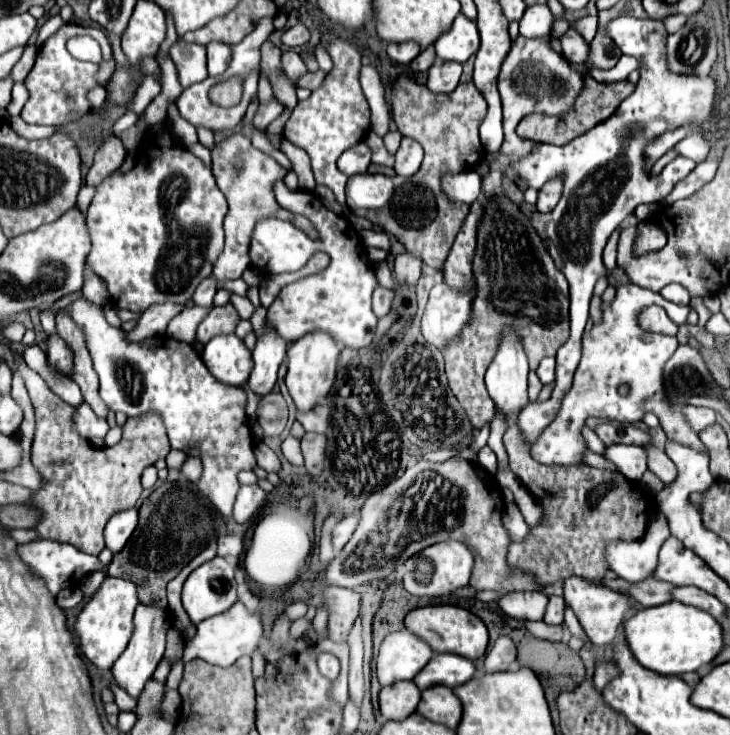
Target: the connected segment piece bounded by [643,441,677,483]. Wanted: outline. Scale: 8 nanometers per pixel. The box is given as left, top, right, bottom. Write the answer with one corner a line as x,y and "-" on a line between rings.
651,441
643,445
645,453
647,453
647,467
663,481
663,483
669,483
673,481
673,477
677,477
675,473
675,465
673,461
665,455
665,451
661,451
657,445
653,445

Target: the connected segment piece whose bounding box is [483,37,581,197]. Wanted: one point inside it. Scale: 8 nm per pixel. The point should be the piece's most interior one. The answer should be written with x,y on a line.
534,78

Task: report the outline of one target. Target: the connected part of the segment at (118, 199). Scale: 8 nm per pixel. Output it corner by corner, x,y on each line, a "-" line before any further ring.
163,123
163,125
155,125
151,131
149,131
149,137
147,141
153,141
153,147
155,147
155,153
149,155
149,157
143,157
137,161
137,165
127,171
127,173
121,173
121,171
113,171
109,177
105,177
97,187
95,187
95,195
93,195
93,201
89,205
89,213
87,213
87,227
89,227
89,237
91,237
91,253
89,253
89,263
93,267
93,271
107,283
107,289
109,289
109,297
111,301
115,303
115,307
119,309
129,309
133,313
145,313
149,307
153,305
161,305
161,303
179,303
179,305
187,305
191,301
191,295
195,293
197,285
207,279
211,275
211,269
213,269
213,261
217,259
217,253
221,251
221,241
223,241
223,219
225,219
225,213
227,213
227,201
225,201
225,195
219,191
217,183
215,183
215,177
211,173
211,167
205,165
199,157
195,157
191,151
183,149
183,145
179,141
173,139
169,127

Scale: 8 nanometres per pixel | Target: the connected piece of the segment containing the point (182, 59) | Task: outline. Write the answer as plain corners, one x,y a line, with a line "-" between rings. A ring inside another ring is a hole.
177,37
177,41
171,45
169,55
177,67
179,73
179,83
183,89
191,87
193,83
199,83
203,79
207,79
207,56
206,47
181,41
181,37

